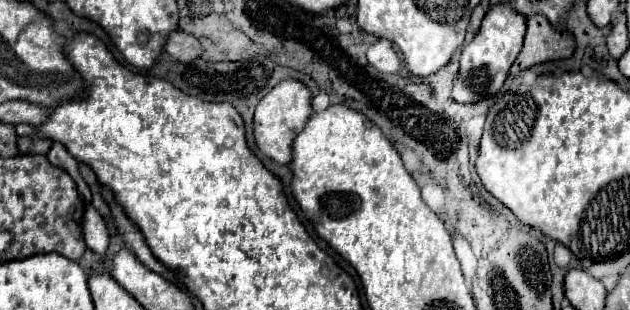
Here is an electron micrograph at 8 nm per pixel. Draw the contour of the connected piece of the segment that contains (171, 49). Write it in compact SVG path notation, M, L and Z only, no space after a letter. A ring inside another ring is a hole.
M183 31L169 33L167 43L165 43L163 49L165 49L167 55L171 55L173 59L183 61L183 63L189 63L189 61L193 61L193 59L197 59L201 55L199 41L193 35L183 33Z

